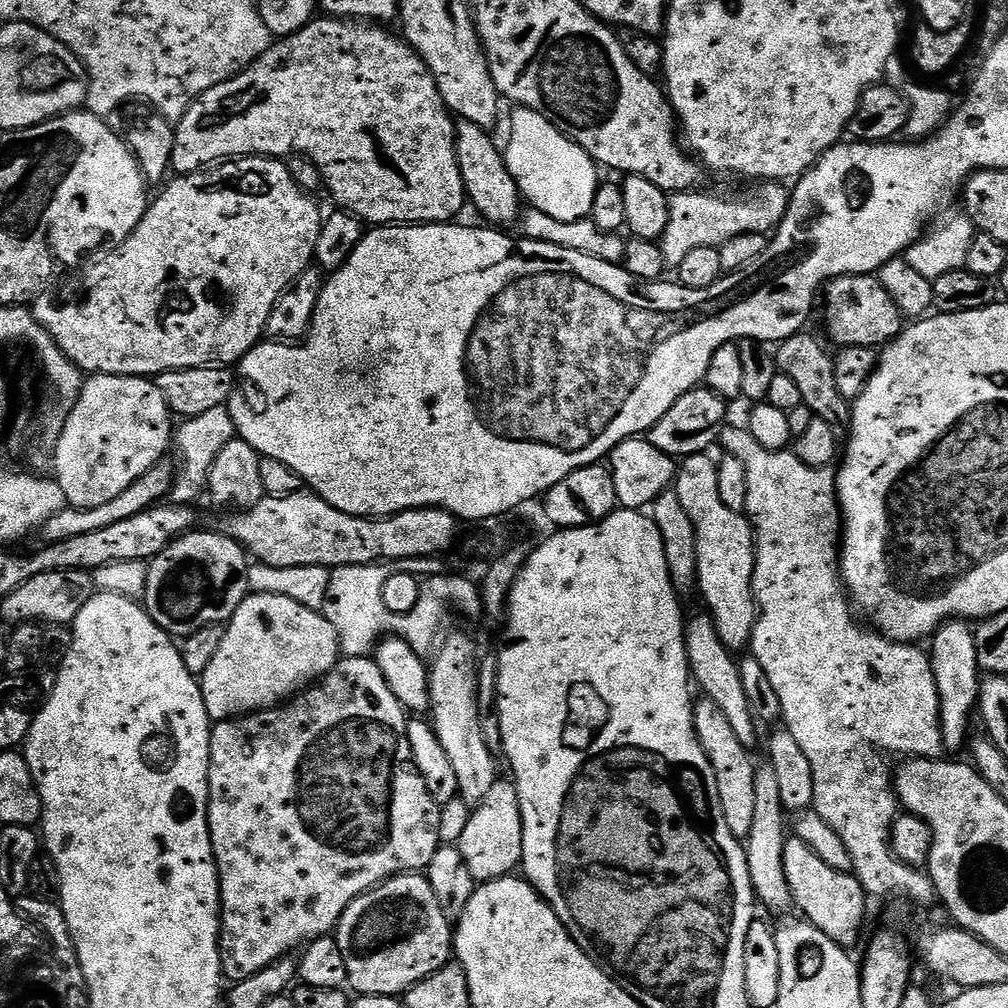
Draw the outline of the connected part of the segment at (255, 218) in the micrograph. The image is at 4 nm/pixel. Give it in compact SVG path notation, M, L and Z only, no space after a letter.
M246 156L237 159L235 162L224 162L219 166L213 167L211 170L201 170L191 174L180 174L175 178L169 179L163 185L164 193L160 197L153 199L149 203L148 211L145 212L142 222L138 222L138 226L130 234L130 238L126 238L124 244L119 245L112 253L109 254L105 260L100 260L88 273L84 276L84 289L80 292L80 297L77 300L72 300L69 304L64 304L64 300L56 292L48 292L48 290L41 291L40 295L36 297L34 303L31 305L31 310L34 318L43 326L49 334L52 335L58 347L60 347L66 354L66 358L73 360L77 366L80 367L81 372L85 374L99 374L101 376L147 376L149 378L158 377L166 372L175 372L179 369L203 368L205 366L232 366L241 360L251 348L255 348L257 344L261 343L262 337L265 335L264 327L270 318L270 310L274 310L274 306L278 302L278 298L282 293L290 287L292 283L298 278L298 274L305 272L313 263L316 254L316 243L318 242L318 234L320 233L320 226L322 223L322 211L315 204L313 197L302 191L294 182L292 171L289 170L287 163L280 158L269 158L267 156Z

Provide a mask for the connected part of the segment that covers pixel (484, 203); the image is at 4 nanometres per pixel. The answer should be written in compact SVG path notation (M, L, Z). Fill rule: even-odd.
M457 119L456 125L456 157L462 174L462 182L466 200L485 216L487 223L492 226L508 226L521 219L522 195L519 186L507 169L505 153L501 145L491 140L489 129L474 126L474 122Z

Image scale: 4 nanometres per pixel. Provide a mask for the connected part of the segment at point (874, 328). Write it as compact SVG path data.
M879 275L839 276L829 280L822 292L824 320L836 346L879 349L896 339L906 327L906 317L887 292Z

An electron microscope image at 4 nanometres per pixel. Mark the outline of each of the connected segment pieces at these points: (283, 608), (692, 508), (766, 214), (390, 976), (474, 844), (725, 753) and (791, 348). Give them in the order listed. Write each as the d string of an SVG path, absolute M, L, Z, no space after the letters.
M250 594L228 621L224 628L222 647L210 661L206 674L199 677L208 717L214 722L234 720L237 716L251 716L253 712L283 705L320 681L340 659L342 653L338 634L323 611L315 612L278 594Z
M708 454L683 457L674 489L697 536L698 592L704 595L708 603L707 615L711 616L725 646L731 648L733 653L740 654L751 645L752 632L758 619L756 595L752 593L756 537L747 515L729 510L722 503L722 494L718 494L717 461L710 457Z
M774 186L764 198L748 198L734 200L712 194L704 194L701 190L677 192L669 197L668 209L670 221L667 222L660 245L665 263L678 268L694 250L721 248L734 237L748 234L769 235L779 228L788 209L790 194L782 186Z
M424 874L394 876L363 892L342 914L334 929L334 938L338 942L338 950L342 950L342 958L346 958L351 991L362 996L399 997L449 963L454 952L453 925L449 924L446 914L442 914L442 906L438 906L438 898L434 898L434 890Z
M508 778L497 779L490 794L473 811L470 822L466 822L466 831L462 833L459 850L466 864L466 870L477 882L500 880L511 876L521 867L522 854L522 814L520 799L515 783Z
M700 698L695 701L692 721L696 727L696 737L710 762L714 766L714 778L718 778L718 798L722 798L722 814L726 817L726 826L730 826L730 834L741 842L747 841L750 834L750 826L754 822L754 778L758 767L757 761L752 761L753 753L742 742L738 742L738 734L734 734L734 726L726 719L726 714L718 710L718 706L712 700Z
M805 330L790 338L779 341L780 348L774 352L775 364L779 375L791 378L798 386L804 399L804 405L812 411L815 419L830 422L837 430L847 429L850 424L850 401L842 398L842 390L838 386L838 378L834 378L834 356L827 352L818 341Z

